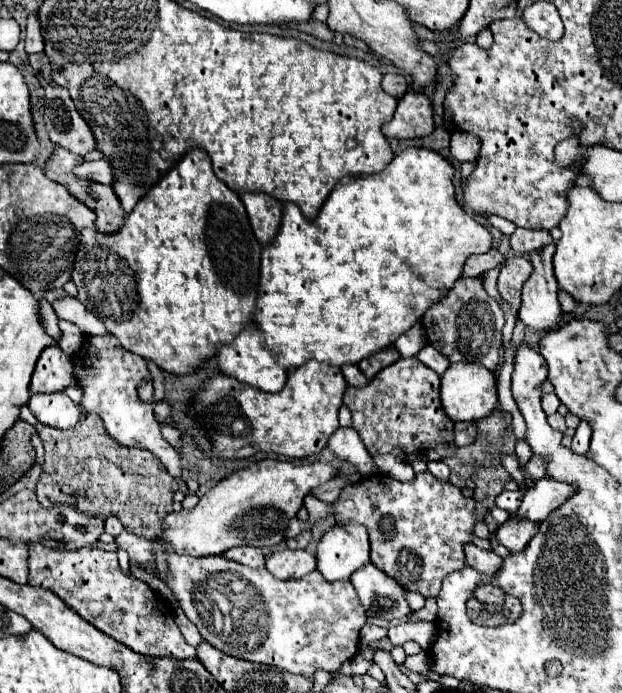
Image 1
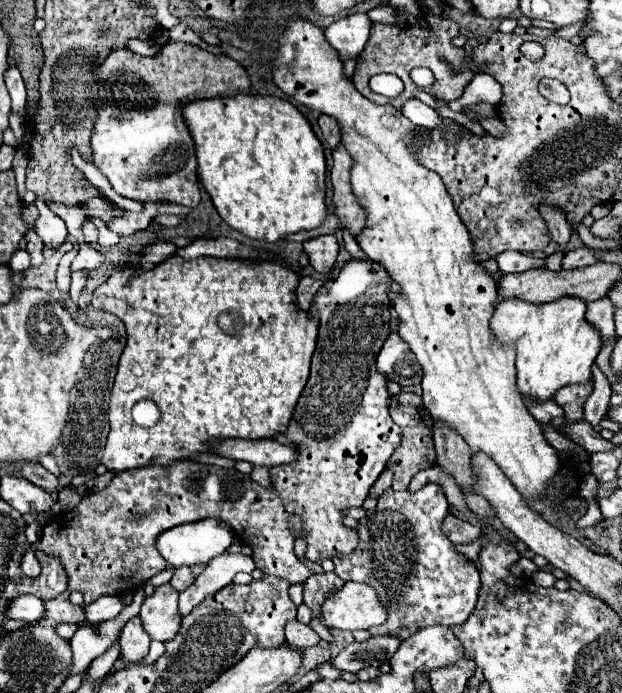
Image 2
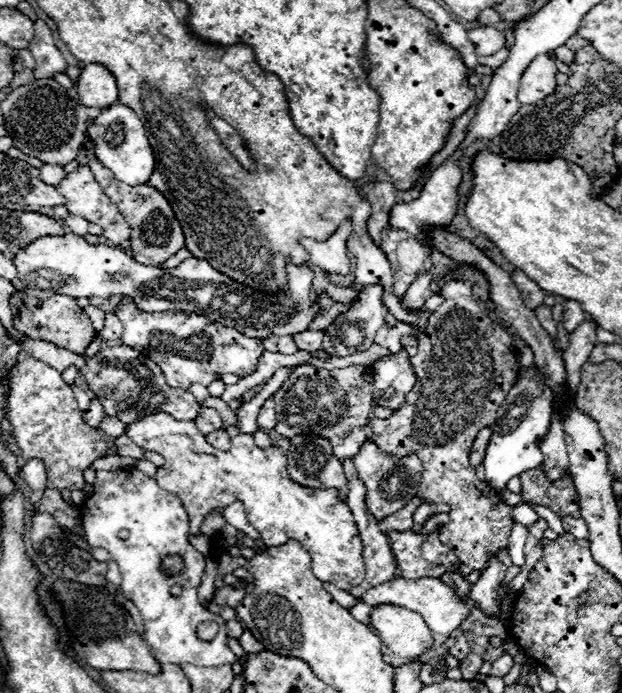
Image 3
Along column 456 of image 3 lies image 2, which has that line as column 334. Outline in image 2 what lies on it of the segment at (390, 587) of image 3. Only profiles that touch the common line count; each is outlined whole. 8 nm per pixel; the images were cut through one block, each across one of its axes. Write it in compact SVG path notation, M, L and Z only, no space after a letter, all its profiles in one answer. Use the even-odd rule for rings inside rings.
M346 582L322 606L320 622L338 630L368 630L384 624L388 618L386 606L380 602L376 590L368 584Z

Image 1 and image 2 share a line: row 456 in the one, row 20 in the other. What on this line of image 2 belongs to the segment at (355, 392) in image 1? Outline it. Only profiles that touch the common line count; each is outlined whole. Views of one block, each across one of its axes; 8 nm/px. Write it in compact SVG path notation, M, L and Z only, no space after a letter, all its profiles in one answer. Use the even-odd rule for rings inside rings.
M424 10L418 14L418 16L412 16L412 14L406 14L406 12L398 12L396 16L396 22L390 24L390 26L384 26L384 24L372 24L372 30L370 30L370 40L364 48L364 52L360 54L362 64L356 68L354 72L354 86L358 88L358 92L362 96L366 96L368 100L372 102L378 102L378 104L392 104L394 108L402 110L402 104L410 98L414 98L414 92L420 90L412 80L410 80L410 72L414 68L430 68L434 72L434 84L428 86L428 88L422 88L426 90L428 94L436 96L436 98L442 98L446 102L452 102L456 98L462 96L466 84L474 78L474 72L468 68L468 64L464 62L466 60L466 52L464 48L458 48L452 44L452 38L458 36L458 24L452 22L452 20L446 20L442 16L430 16L426 14ZM446 58L446 62L440 60ZM452 66L454 70L462 72L462 74L452 74L450 68ZM376 74L396 74L402 82L404 82L404 92L398 96L398 98L386 98L386 96L380 96L376 92L370 90L368 86L368 80Z

